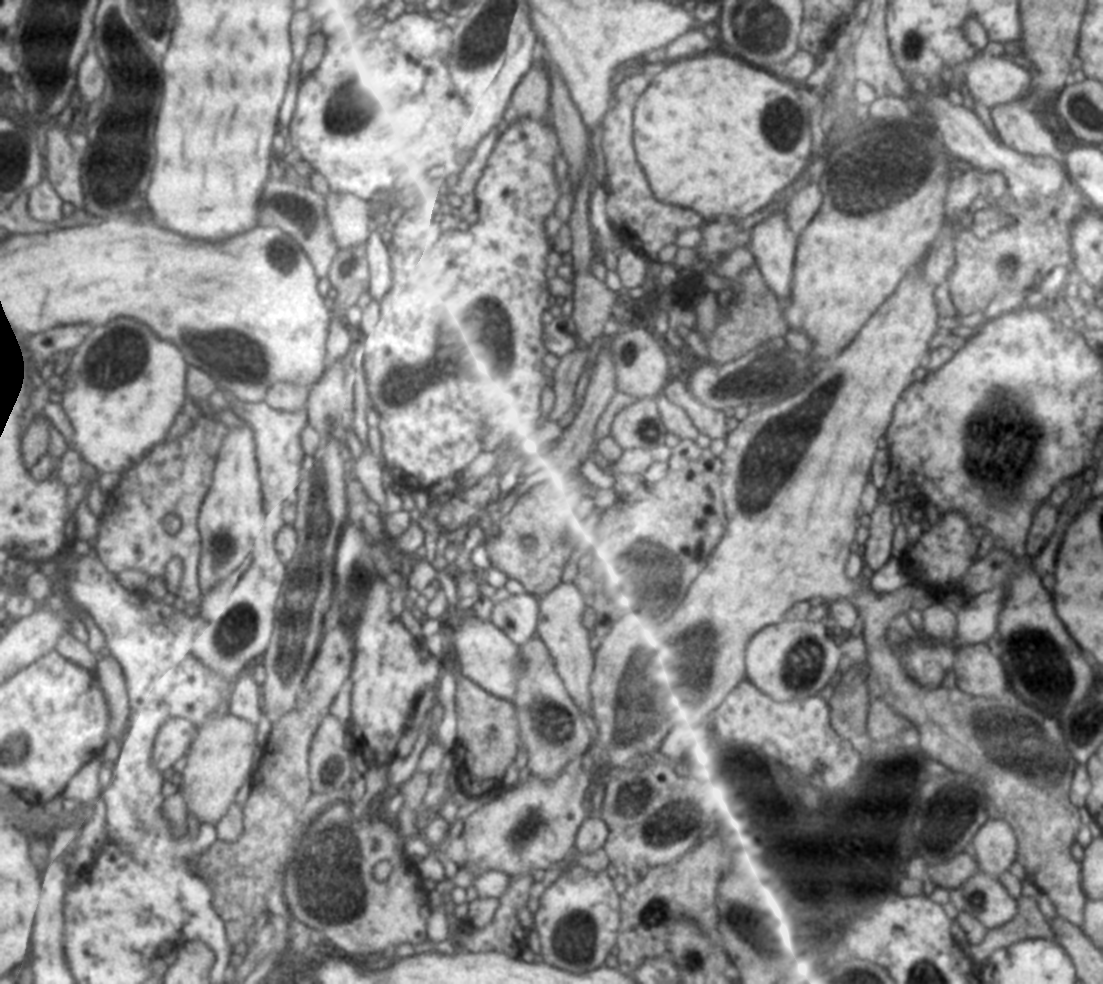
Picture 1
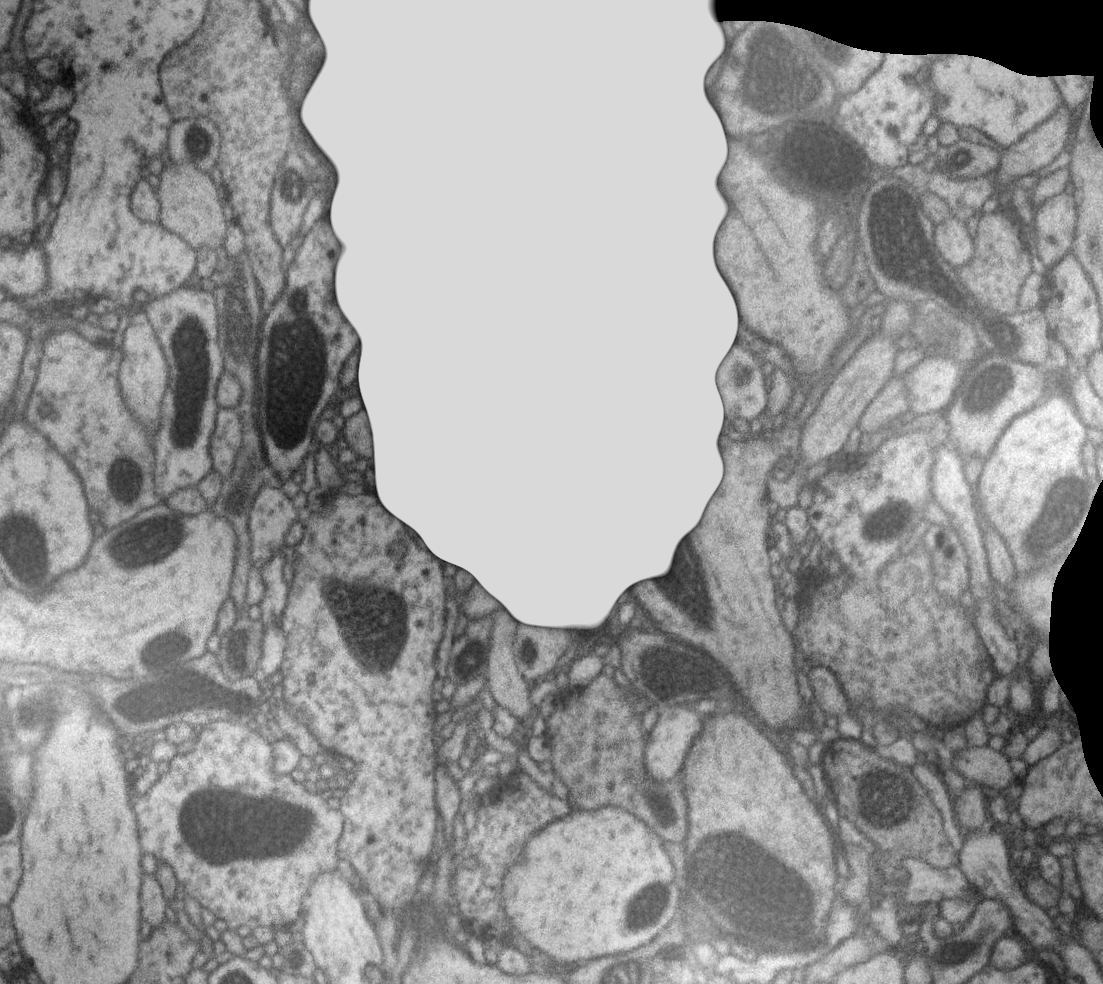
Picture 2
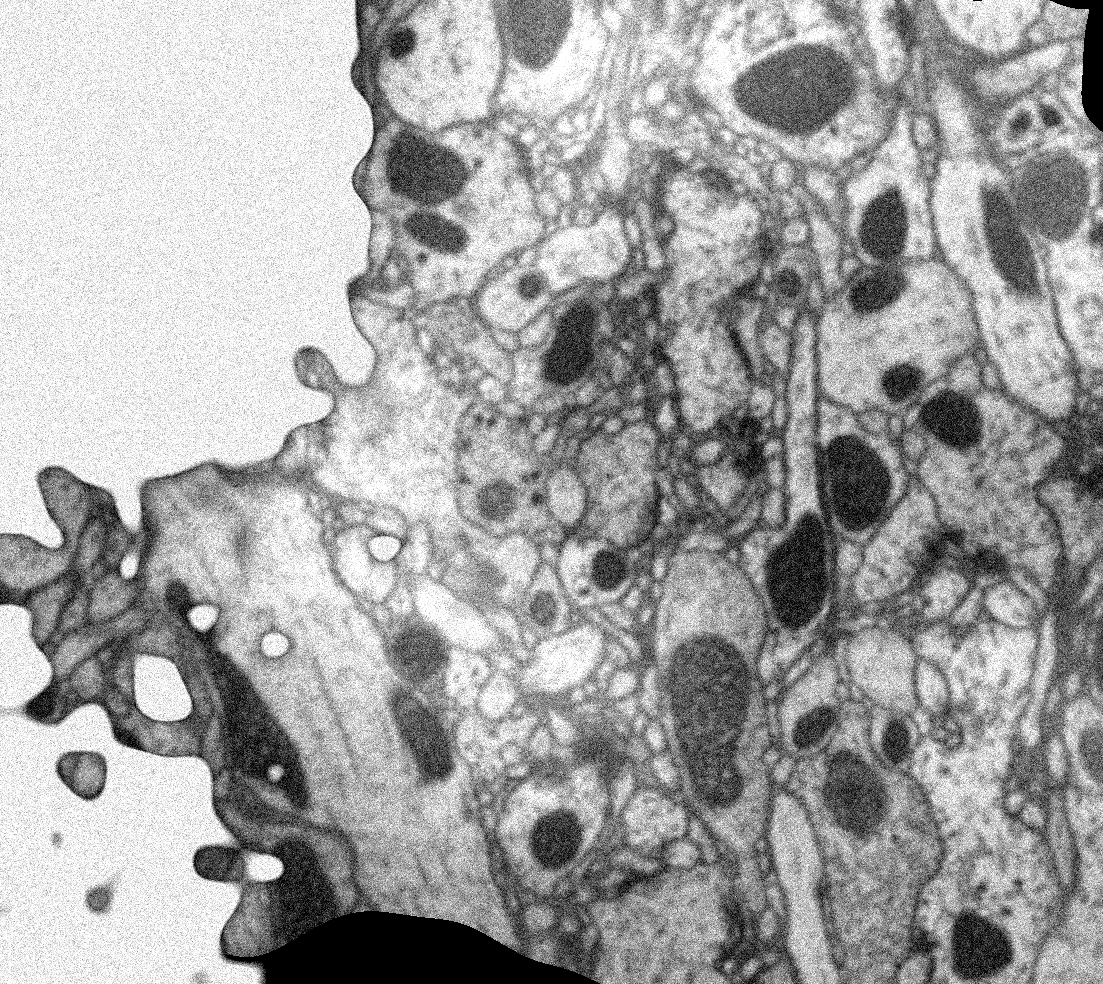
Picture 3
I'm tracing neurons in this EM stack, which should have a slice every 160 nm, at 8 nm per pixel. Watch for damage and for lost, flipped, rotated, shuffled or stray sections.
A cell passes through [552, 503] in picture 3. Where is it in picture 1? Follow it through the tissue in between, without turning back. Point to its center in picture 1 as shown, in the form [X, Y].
[560, 628]

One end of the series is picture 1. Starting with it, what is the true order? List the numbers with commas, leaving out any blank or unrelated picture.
1, 2, 3

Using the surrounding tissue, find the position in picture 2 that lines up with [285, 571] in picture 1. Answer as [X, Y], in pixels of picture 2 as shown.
[224, 376]

